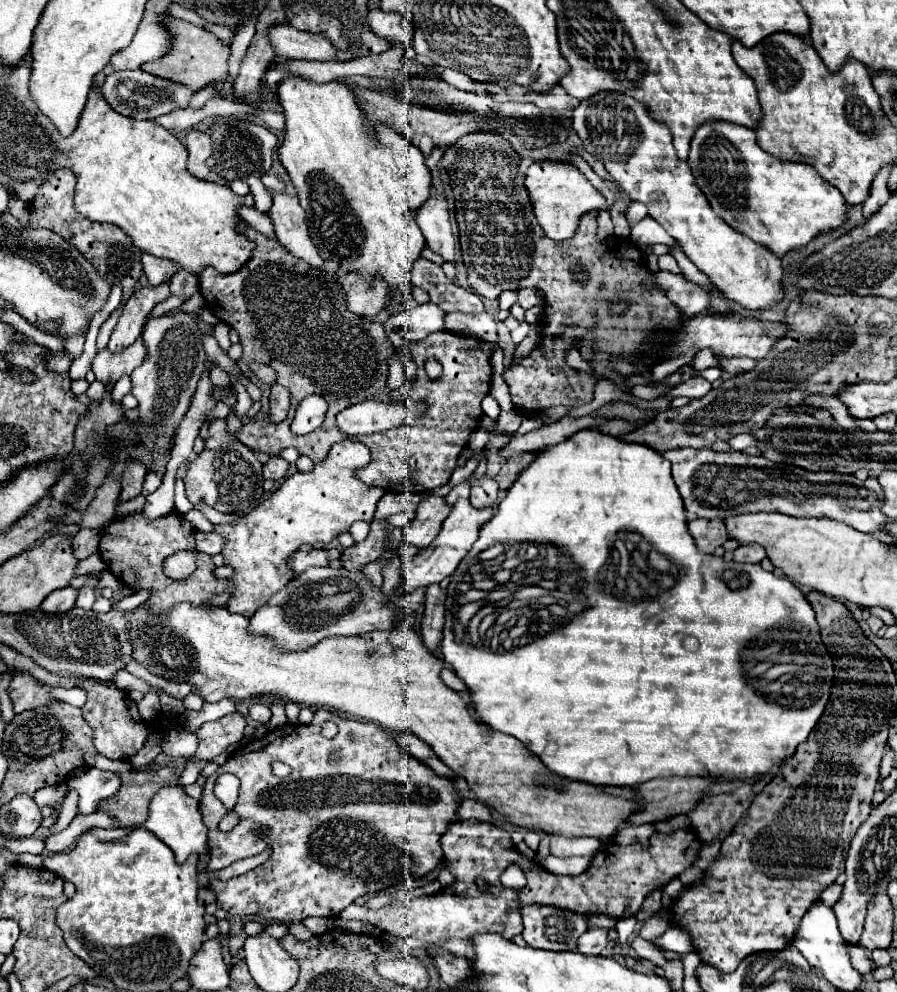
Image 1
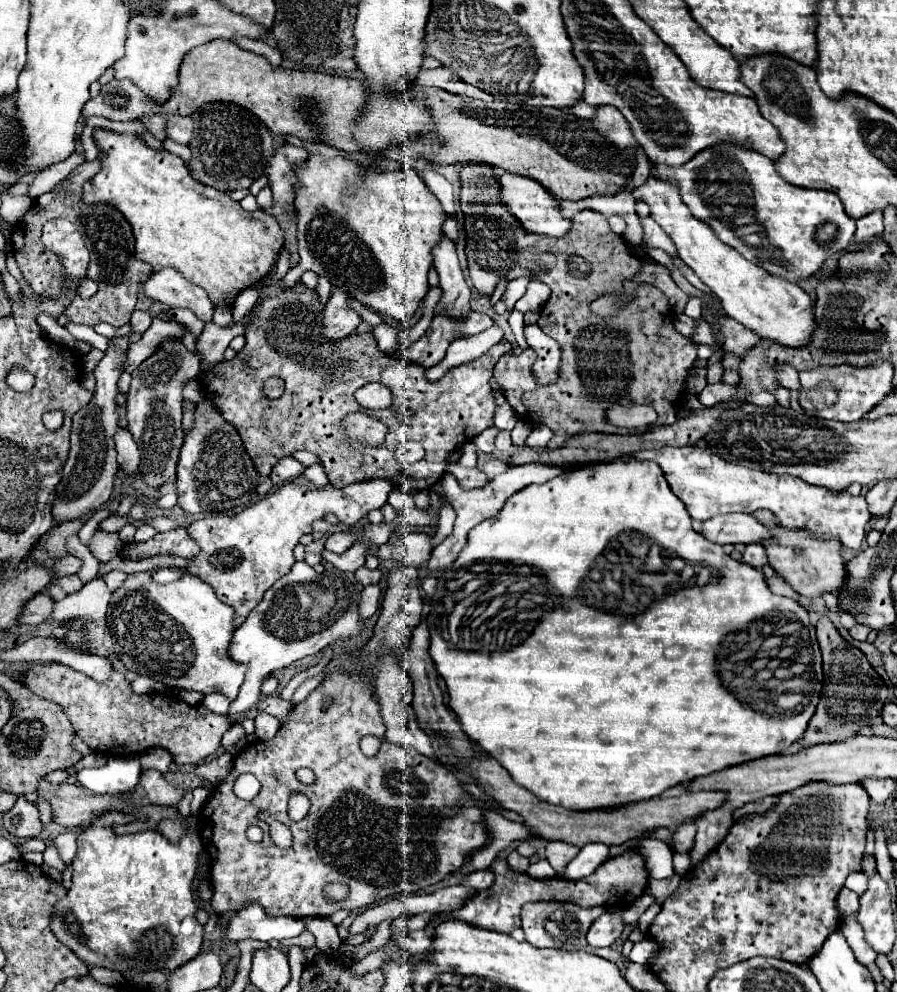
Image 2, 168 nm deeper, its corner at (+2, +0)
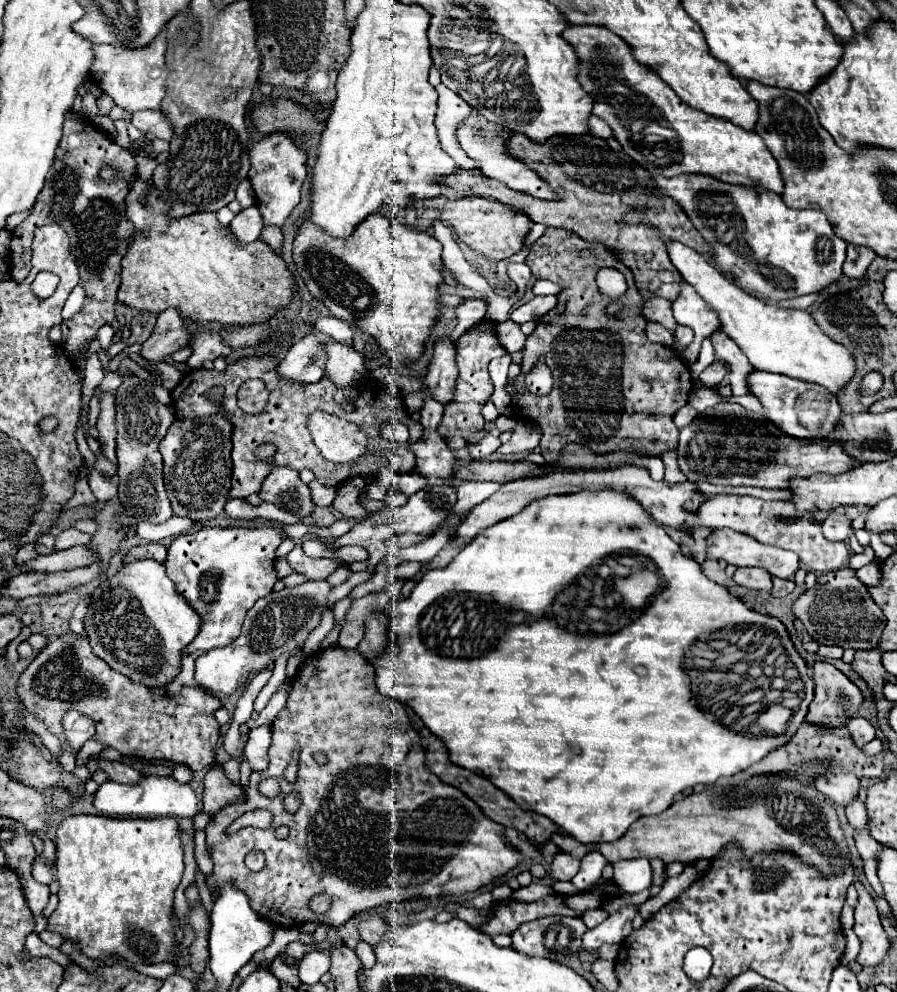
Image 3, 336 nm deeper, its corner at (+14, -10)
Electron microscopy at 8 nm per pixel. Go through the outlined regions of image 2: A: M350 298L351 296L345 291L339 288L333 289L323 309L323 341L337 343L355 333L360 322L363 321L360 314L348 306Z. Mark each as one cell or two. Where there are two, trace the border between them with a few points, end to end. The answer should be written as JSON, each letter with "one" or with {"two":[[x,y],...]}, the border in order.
{"A":"one"}

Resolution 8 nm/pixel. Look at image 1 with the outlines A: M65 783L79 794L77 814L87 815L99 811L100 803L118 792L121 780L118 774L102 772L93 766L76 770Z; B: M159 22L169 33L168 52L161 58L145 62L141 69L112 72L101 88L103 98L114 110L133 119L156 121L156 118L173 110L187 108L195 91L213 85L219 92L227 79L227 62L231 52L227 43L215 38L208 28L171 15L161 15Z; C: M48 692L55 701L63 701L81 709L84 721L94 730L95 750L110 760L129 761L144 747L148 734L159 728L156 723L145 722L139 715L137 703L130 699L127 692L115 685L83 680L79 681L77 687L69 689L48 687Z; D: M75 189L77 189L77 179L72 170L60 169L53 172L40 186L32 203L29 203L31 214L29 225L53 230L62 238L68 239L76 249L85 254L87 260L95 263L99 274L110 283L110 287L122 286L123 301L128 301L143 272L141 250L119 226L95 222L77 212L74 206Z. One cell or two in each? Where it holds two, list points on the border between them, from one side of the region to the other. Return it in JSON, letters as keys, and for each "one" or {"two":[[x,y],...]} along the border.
{"A":"one","B":{"two":[[140,69],[160,77],[183,82],[194,91]]},"C":{"two":[[78,685],[86,693],[86,700],[81,708]]},"D":"one"}

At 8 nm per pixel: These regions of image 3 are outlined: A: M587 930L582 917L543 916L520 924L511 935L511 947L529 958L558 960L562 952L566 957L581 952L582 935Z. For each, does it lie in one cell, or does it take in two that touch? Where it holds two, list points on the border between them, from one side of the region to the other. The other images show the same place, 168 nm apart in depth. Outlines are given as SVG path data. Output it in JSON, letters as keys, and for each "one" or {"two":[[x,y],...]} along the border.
{"A":"one"}

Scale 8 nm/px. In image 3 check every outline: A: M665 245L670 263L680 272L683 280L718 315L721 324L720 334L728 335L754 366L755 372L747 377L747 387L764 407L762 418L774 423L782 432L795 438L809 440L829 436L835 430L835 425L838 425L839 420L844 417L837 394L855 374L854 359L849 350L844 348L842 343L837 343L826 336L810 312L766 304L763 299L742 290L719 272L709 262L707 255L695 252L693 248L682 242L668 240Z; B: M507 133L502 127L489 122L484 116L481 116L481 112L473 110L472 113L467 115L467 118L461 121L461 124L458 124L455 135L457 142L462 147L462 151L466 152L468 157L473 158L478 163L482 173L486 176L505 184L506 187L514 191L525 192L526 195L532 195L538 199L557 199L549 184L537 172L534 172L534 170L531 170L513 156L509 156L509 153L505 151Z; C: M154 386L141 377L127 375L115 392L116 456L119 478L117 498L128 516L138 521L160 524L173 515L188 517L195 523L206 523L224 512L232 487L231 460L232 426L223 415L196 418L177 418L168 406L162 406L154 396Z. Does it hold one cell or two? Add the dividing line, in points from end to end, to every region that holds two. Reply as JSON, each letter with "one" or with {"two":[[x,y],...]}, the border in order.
{"A":{"two":[[755,371],[777,372],[797,379],[804,379],[822,385],[836,395]]},"B":"one","C":{"two":[[175,417],[158,445],[163,462],[162,479],[164,490],[173,514]]}}

